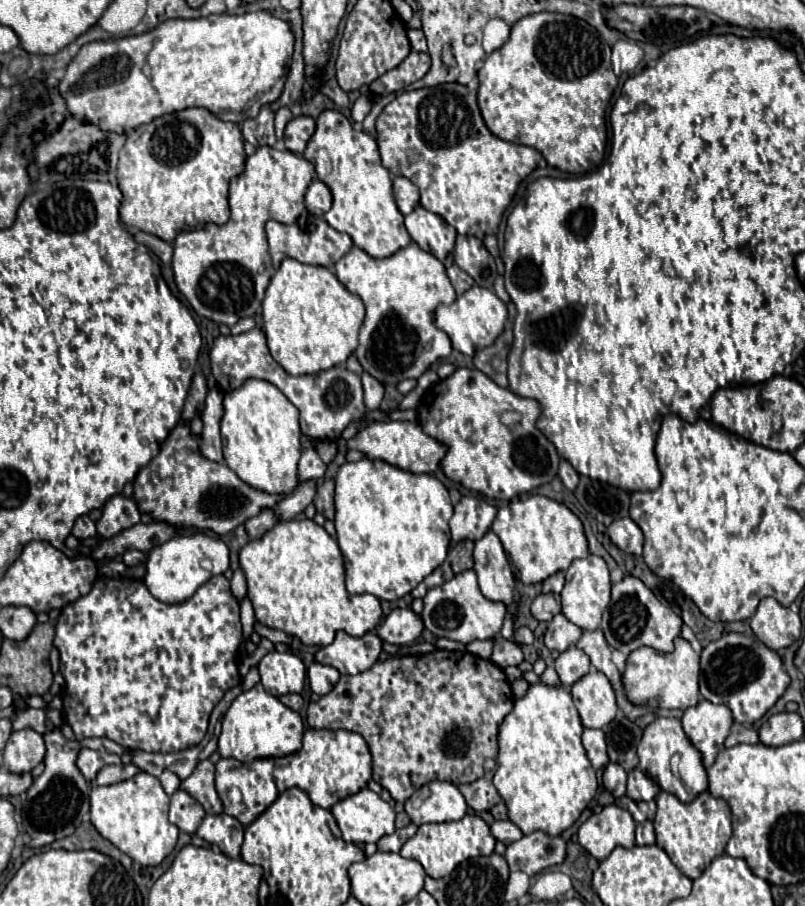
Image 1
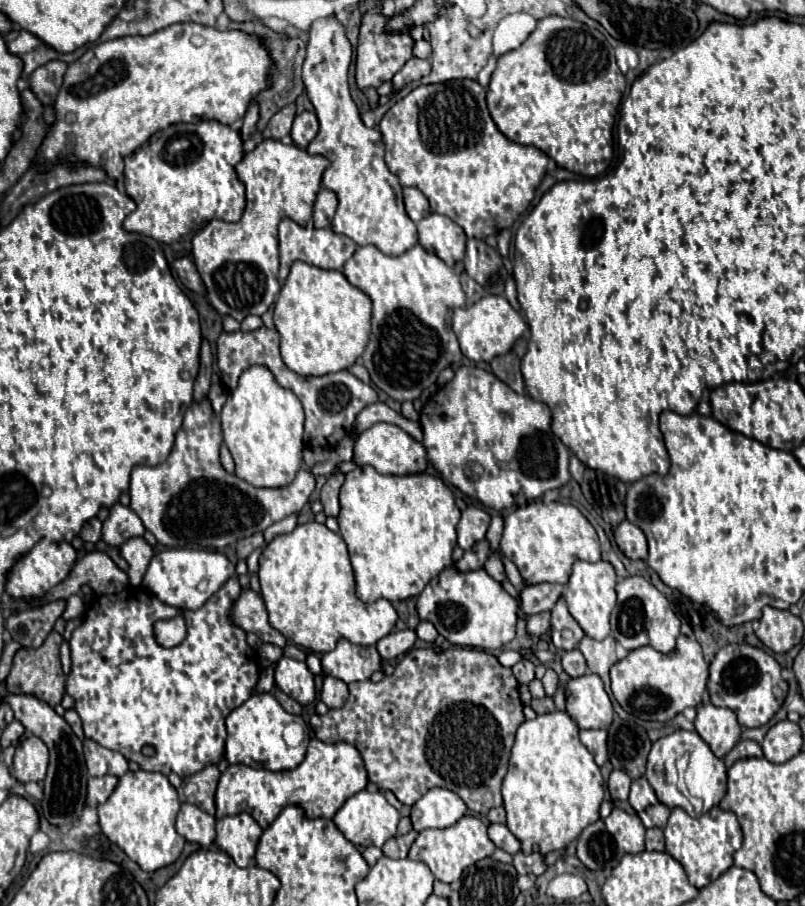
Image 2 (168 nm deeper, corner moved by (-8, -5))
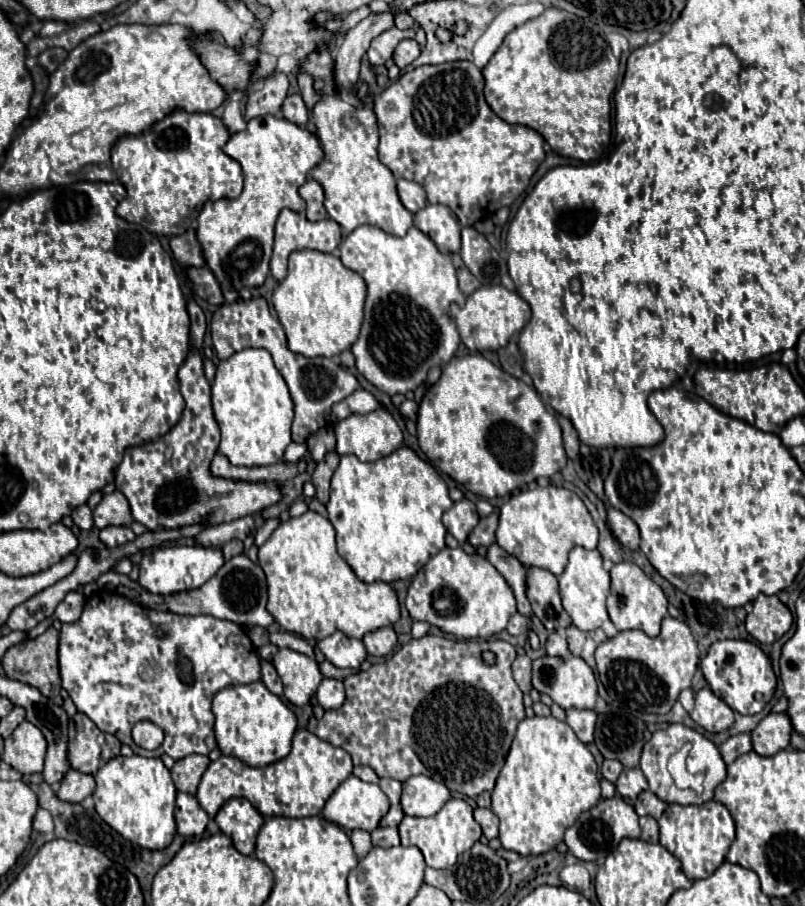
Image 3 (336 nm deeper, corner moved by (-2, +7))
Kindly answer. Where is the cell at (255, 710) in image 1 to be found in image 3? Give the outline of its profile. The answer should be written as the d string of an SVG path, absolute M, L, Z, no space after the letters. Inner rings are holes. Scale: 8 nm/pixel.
M257 680L251 684L239 684L239 686L227 686L213 698L213 714L215 714L215 736L217 746L223 754L237 756L249 766L267 766L281 758L285 758L291 752L291 738L297 730L297 718L293 710L275 694L267 690L267 686Z

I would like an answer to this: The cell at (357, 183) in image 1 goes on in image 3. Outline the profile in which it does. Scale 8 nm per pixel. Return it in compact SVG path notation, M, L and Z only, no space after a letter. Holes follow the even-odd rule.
M315 46L307 56L303 56L297 74L311 76L313 88L319 96L311 110L311 120L325 158L311 170L311 176L325 190L325 208L329 216L347 232L363 224L371 224L391 236L405 236L413 226L413 214L401 204L391 170L377 158L379 134L375 114L371 110L357 110L343 100L335 84L335 68L329 46Z

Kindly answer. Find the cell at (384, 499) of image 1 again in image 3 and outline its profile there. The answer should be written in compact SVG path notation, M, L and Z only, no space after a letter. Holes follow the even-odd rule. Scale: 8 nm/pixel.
M407 446L377 462L341 456L327 502L329 520L337 530L337 550L365 584L413 578L445 546L447 530L441 516L451 506L443 478Z

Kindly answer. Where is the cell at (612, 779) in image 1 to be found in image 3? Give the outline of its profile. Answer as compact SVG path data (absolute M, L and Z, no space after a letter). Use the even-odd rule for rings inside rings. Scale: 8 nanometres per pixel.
M605 760L603 766L601 766L601 774L603 774L603 778L609 780L609 782L613 782L613 784L617 782L621 770L623 770L623 766L621 766L619 760Z

